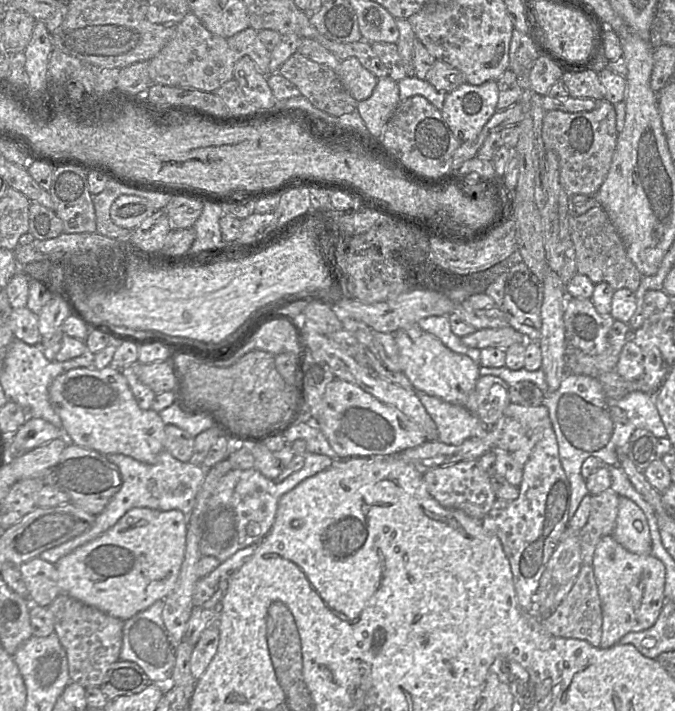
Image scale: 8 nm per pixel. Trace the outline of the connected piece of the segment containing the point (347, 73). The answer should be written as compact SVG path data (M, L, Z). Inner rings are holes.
M347 58L334 70L349 94L357 101L367 99L378 78L365 69L356 58Z

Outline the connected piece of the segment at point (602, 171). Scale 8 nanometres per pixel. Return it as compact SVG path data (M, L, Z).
M596 101L596 108L587 112L546 111L542 124L542 140L546 150L554 151L559 160L559 182L569 195L595 195L611 165L618 132L614 105Z

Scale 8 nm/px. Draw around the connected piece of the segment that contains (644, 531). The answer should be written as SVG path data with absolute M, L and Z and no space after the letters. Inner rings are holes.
M619 496L618 514L611 533L615 541L629 552L651 554L651 535L644 512L632 500Z

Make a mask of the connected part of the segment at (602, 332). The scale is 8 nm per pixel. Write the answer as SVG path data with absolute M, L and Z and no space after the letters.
M568 297L563 321L565 341L590 355L602 354L608 347L608 333L614 323L611 315L597 312L590 299Z

